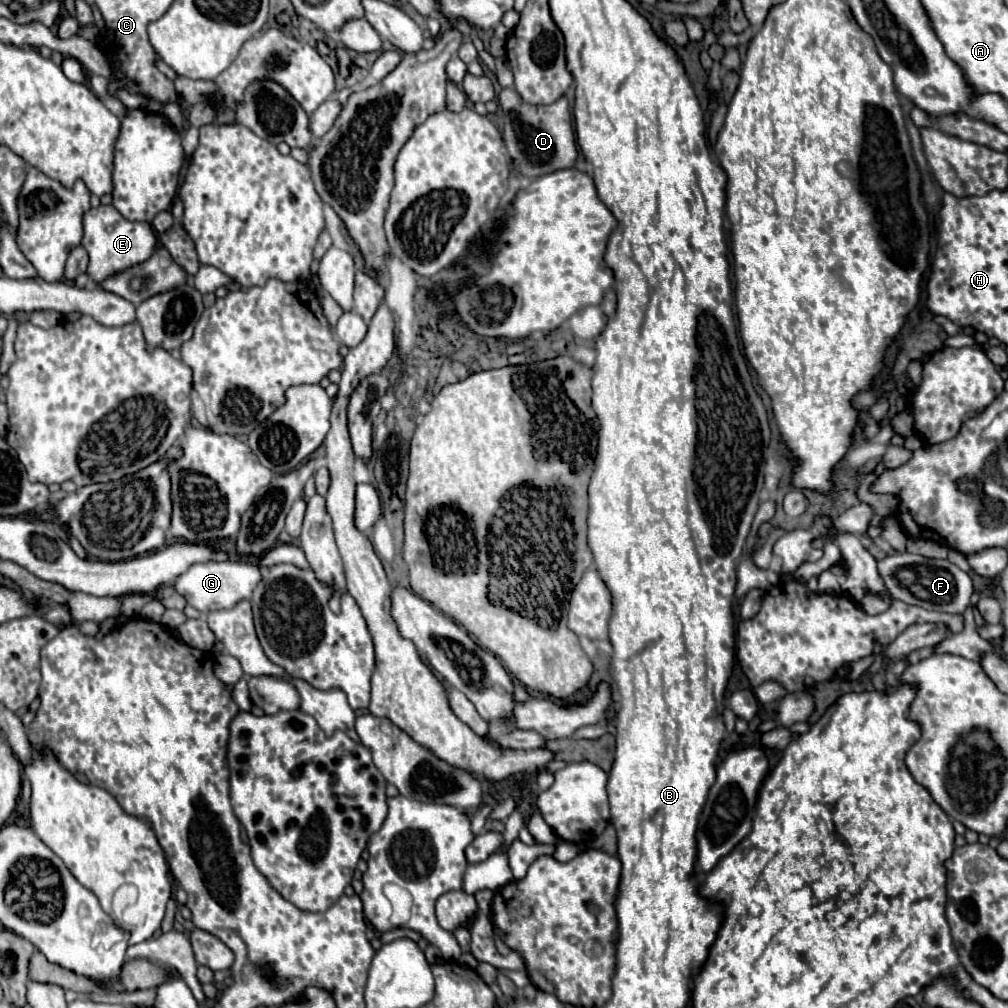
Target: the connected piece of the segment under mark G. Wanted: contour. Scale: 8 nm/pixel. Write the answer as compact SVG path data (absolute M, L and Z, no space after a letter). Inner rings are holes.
M209 561L209 563L191 565L173 585L175 591L179 591L189 605L199 609L201 613L209 613L215 609L229 609L239 601L249 599L253 587L257 587L259 581L261 581L261 571L255 565L241 563L241 561L225 561L225 563Z

